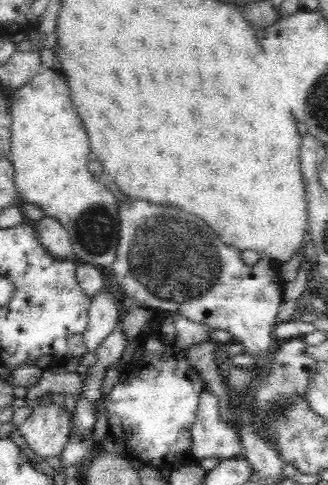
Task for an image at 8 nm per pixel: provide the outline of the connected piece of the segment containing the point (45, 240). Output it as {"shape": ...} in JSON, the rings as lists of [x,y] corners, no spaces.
{"shape":[[[46,216],[40,222],[36,222],[36,232],[40,236],[40,244],[44,244],[44,248],[60,260],[72,258],[74,250],[72,250],[72,240],[68,230],[54,218]]]}

